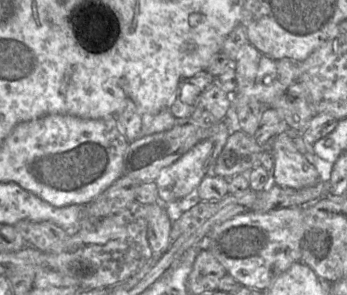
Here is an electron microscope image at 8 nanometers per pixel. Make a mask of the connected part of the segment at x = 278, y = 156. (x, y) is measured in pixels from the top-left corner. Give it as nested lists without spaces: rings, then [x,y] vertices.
[[[280,133],[272,139],[274,169],[269,171],[273,184],[293,189],[313,186],[320,174],[308,159],[296,150],[293,139]]]

